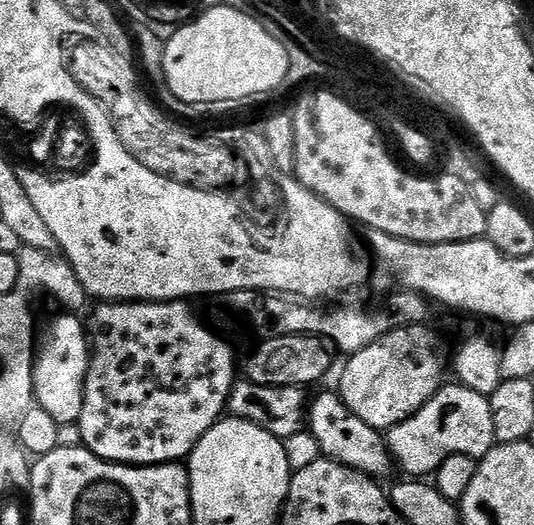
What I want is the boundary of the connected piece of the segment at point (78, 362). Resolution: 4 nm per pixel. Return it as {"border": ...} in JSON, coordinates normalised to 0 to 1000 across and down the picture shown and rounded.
{"border":[[[135,592],[114,594],[114,604],[105,604],[90,619],[90,629],[81,629],[79,648],[71,657],[71,678],[60,705],[60,739],[66,743],[64,764],[73,777],[84,779],[94,794],[107,802],[110,811],[139,810],[148,804],[157,773],[157,731],[165,720],[165,691],[169,686],[169,634],[148,611],[144,598]]]}

